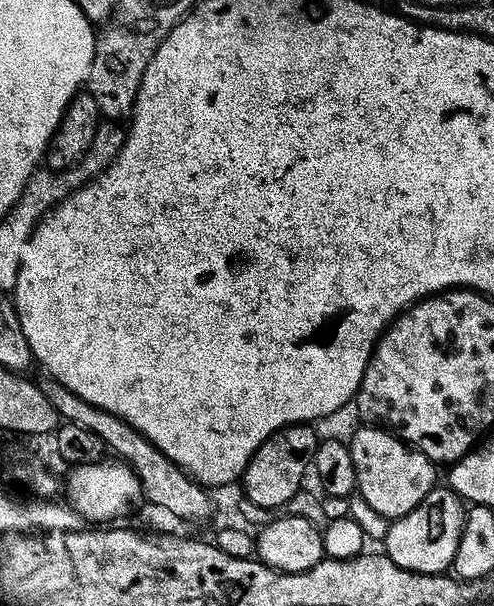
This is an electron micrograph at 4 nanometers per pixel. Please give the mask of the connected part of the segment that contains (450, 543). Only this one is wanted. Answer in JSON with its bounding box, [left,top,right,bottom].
[384,489,467,575]

